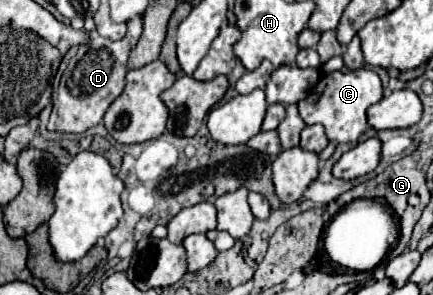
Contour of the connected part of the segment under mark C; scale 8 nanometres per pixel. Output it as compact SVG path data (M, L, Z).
M359 68L353 72L329 72L317 82L317 88L299 102L305 124L321 124L331 142L357 142L367 130L367 108L383 98L383 86L375 70Z

